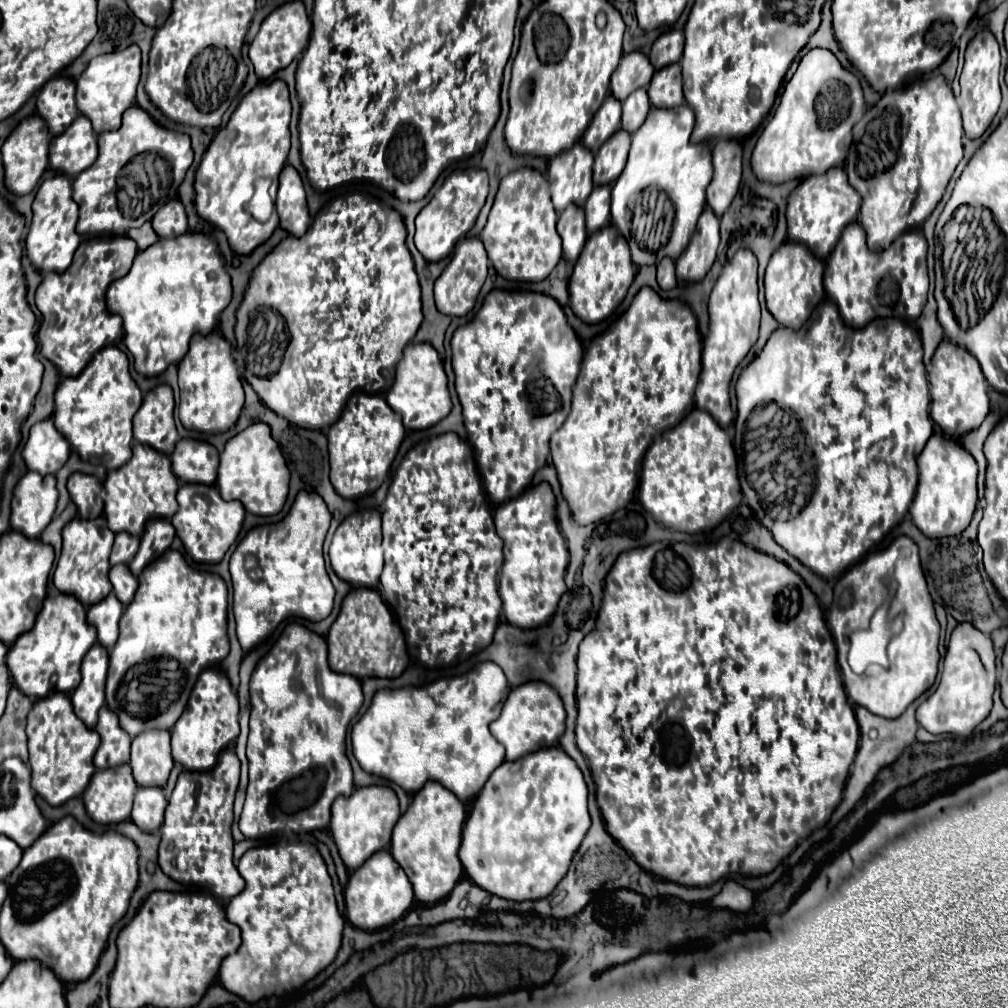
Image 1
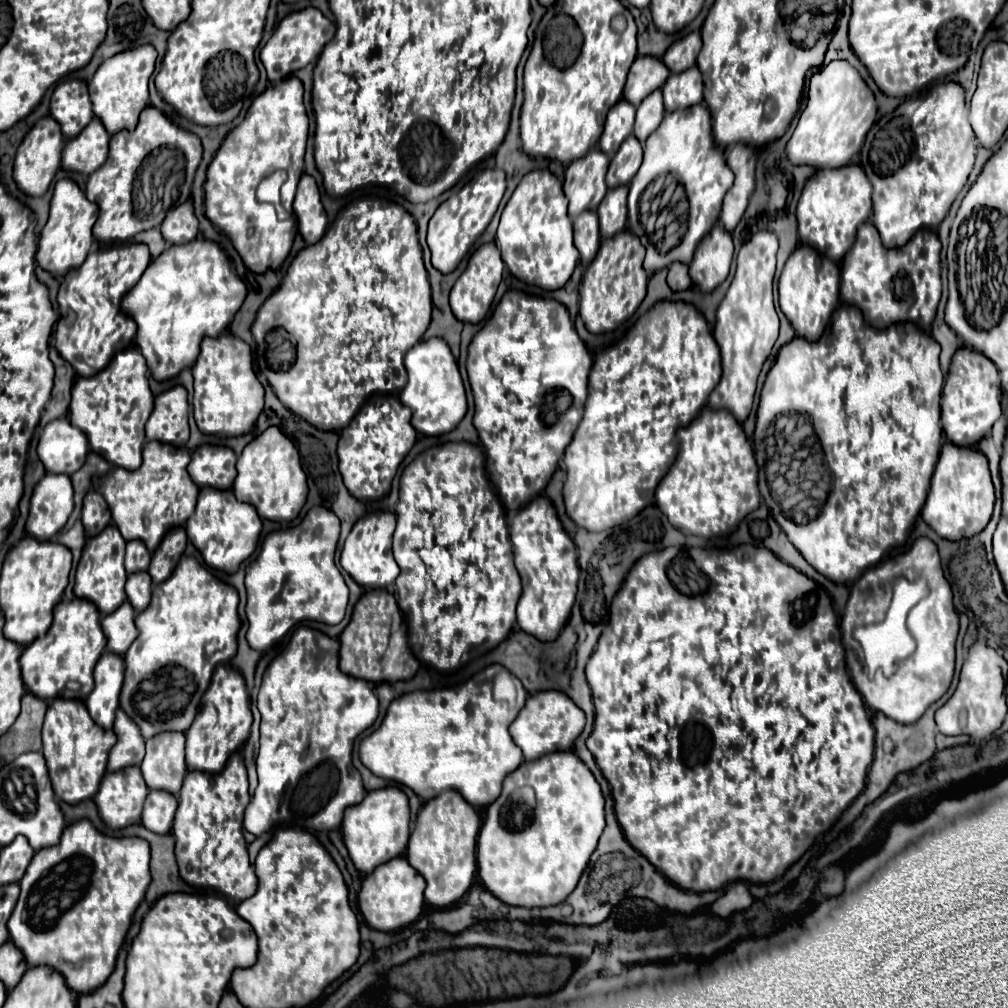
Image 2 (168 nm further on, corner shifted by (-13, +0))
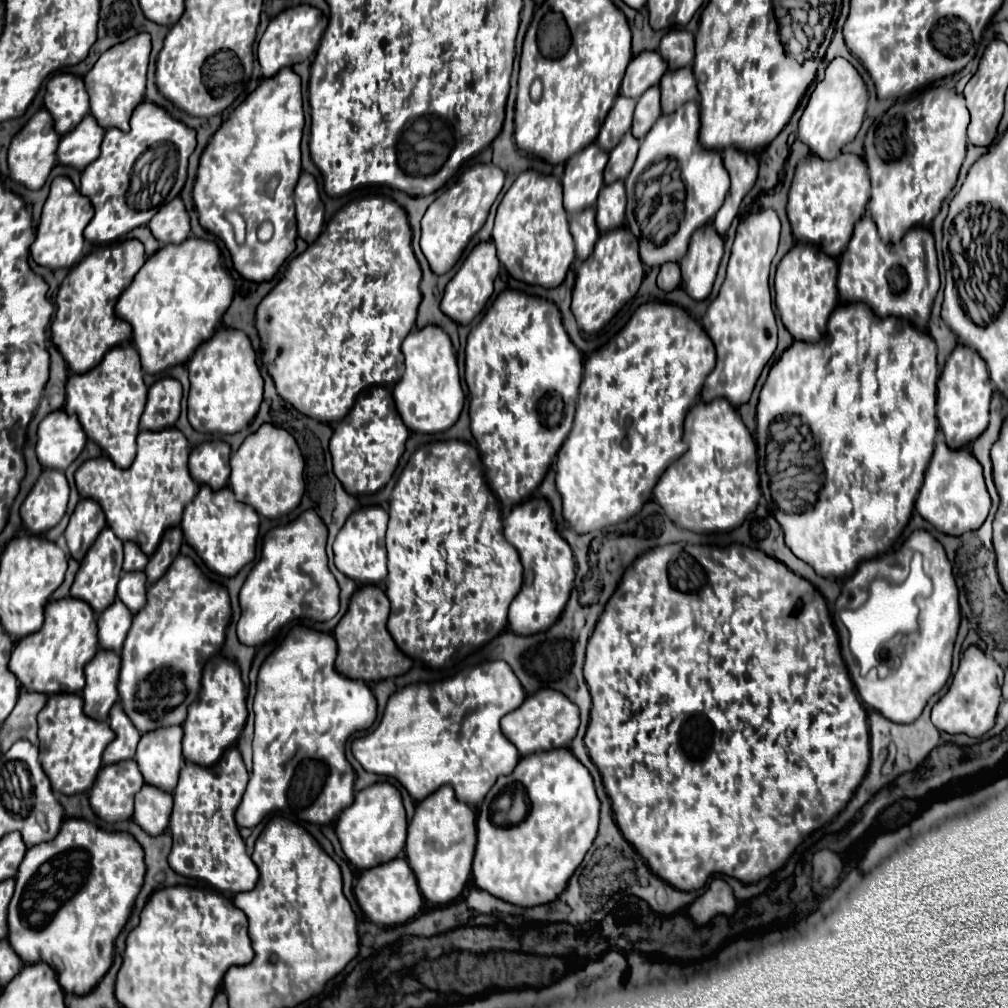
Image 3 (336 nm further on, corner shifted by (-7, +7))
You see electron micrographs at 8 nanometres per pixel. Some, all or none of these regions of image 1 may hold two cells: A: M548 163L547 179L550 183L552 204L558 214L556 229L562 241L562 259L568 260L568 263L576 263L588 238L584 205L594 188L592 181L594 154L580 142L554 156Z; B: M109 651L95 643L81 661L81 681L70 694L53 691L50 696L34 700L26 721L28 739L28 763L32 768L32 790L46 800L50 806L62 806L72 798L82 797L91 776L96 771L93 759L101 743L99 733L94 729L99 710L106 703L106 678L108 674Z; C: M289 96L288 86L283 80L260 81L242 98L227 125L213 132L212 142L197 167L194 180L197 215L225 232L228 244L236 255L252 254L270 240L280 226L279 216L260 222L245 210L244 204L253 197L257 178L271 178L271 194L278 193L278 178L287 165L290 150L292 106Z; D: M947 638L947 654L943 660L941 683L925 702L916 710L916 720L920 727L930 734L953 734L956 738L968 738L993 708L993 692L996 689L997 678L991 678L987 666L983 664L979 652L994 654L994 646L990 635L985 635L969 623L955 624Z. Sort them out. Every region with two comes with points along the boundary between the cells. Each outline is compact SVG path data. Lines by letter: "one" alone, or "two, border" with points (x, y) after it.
A: two, border (583, 207), (571, 203), (558, 215)
B: two, border (69, 694), (74, 713), (88, 727), (93, 729)
C: one
D: one

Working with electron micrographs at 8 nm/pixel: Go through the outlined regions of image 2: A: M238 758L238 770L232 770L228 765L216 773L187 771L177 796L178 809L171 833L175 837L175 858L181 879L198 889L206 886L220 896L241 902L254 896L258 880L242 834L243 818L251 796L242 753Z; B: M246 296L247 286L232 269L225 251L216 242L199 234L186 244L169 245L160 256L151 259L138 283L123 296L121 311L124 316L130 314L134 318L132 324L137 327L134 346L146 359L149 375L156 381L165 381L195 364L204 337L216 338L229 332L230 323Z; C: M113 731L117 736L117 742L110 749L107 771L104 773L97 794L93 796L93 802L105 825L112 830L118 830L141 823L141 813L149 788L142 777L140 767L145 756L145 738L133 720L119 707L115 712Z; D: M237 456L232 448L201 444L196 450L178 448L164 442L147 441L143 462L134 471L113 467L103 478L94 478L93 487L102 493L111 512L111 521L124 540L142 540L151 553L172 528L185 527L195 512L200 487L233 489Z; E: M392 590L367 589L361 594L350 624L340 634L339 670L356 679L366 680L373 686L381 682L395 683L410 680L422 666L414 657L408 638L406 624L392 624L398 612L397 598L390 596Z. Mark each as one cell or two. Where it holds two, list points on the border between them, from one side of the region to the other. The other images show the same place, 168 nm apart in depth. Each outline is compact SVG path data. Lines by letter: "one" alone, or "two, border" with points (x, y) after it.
A: one
B: one
C: two, border (139, 766), (128, 765), (115, 771), (106, 771)
D: two, border (191, 452), (186, 471), (199, 487)
E: one

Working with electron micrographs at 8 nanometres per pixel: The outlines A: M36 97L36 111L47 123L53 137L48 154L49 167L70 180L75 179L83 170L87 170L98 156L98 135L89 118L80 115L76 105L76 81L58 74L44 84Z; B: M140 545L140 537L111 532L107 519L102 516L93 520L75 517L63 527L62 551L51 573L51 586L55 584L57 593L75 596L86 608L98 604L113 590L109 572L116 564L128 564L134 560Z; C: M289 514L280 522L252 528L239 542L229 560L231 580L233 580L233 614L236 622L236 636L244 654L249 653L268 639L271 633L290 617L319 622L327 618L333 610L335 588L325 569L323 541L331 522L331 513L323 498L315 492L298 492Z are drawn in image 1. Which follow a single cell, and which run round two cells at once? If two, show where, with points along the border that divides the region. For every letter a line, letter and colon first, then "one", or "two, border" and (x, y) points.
A: two, border (80, 115), (66, 128), (53, 138)
B: two, border (116, 534), (113, 538), (109, 554), (109, 564), (111, 566)
C: one

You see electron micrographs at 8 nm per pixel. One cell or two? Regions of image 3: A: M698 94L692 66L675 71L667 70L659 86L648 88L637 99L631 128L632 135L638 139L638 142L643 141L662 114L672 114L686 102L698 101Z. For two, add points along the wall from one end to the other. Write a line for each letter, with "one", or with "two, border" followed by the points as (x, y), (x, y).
A: two, border (659, 86), (660, 110), (662, 113)

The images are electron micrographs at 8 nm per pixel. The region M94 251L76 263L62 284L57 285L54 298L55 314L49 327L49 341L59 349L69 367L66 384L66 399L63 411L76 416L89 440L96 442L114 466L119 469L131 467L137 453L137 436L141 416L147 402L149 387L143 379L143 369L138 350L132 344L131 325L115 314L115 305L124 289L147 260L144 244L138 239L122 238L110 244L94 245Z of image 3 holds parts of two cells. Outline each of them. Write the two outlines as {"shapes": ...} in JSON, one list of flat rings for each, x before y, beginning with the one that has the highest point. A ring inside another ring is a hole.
{"shapes":[[[124,237,110,244,94,245,92,249,94,251,90,255,88,255,88,252,84,253,83,259,69,269,69,273,62,284,57,285,57,295,53,300,55,314,49,327,49,341,59,349,59,353,69,367,69,372,73,374,90,371,94,366,98,366,110,349,132,343,131,325,115,314,115,305,120,294,132,283,134,276,147,260,144,244,138,239]],[[131,343,110,349,102,358,102,361,99,362,98,366,94,366,93,369,90,369,86,373,70,373,69,379,67,379,65,388,66,399,63,411,78,418,87,438,96,442,102,449,103,454,112,460,114,466,119,469,128,469,136,458,139,424,149,390,149,387,144,382,143,373,138,350]]]}

